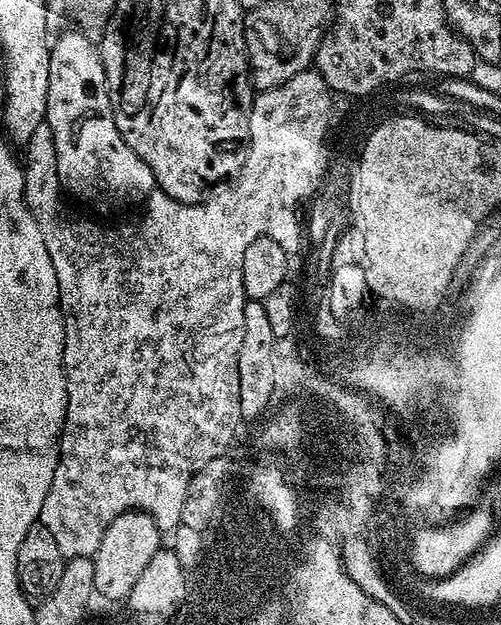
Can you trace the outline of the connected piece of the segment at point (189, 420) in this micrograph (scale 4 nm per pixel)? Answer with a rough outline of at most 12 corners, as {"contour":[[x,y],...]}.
{"contour":[[329,88],[253,98],[248,156],[121,231],[22,155],[64,318],[38,522],[64,560],[242,423],[242,256],[300,247]]}

